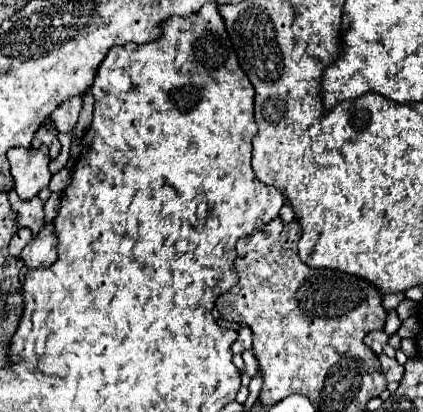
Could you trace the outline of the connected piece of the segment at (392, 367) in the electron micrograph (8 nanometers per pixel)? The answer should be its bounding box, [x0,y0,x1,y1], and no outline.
[378,355,404,381]

